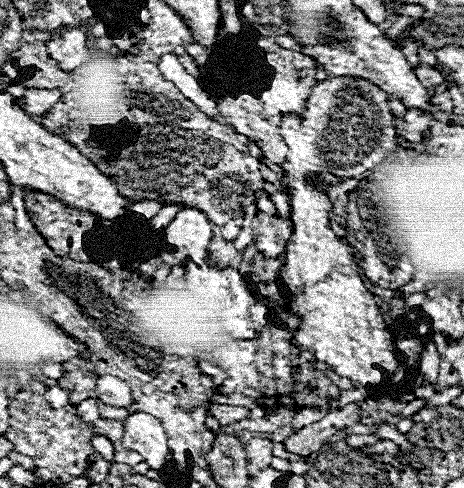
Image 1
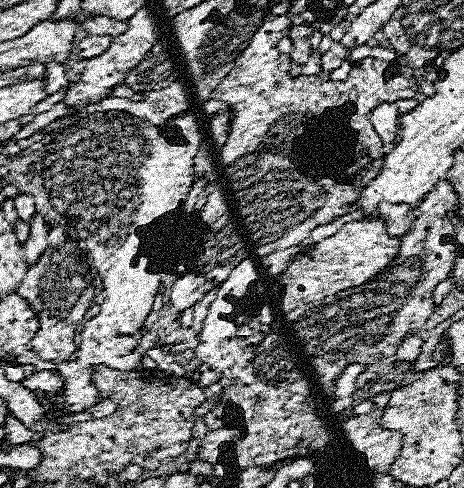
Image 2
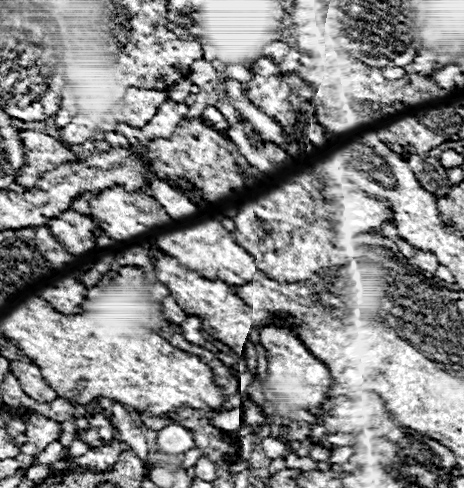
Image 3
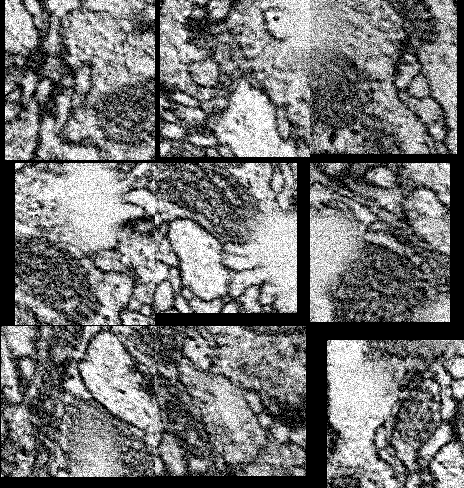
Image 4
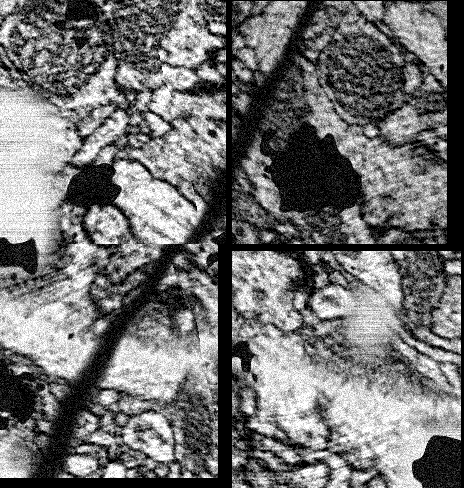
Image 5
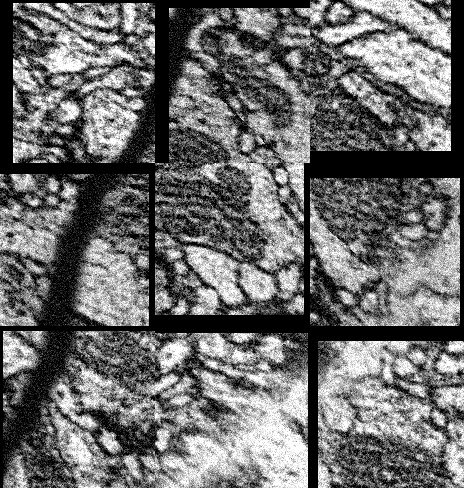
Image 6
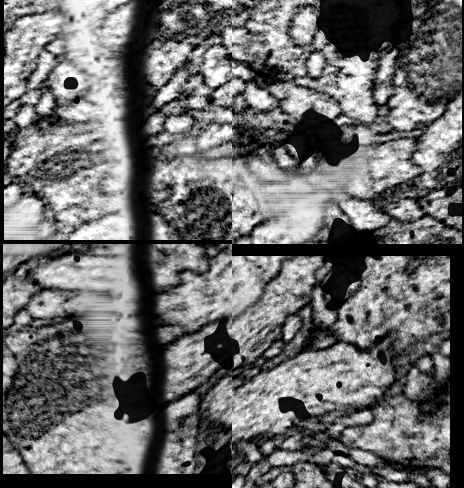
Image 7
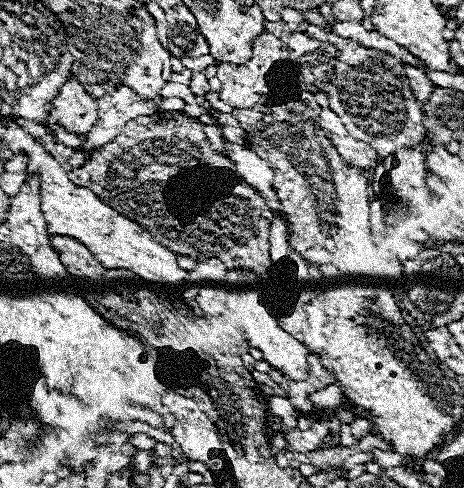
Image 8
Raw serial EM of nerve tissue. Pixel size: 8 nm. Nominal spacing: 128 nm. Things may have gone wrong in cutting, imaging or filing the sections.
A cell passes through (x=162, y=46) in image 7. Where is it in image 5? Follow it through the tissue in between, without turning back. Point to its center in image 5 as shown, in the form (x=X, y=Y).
(x=405, y=186)

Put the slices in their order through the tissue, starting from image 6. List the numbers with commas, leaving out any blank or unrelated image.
6, 4, 2, 1, 8, 5, 3, 7

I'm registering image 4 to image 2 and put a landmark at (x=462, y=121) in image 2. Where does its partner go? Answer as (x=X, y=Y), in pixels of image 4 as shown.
(x=14, y=55)

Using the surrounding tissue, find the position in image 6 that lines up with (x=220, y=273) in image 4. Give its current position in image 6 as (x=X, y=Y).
(x=245, y=299)

